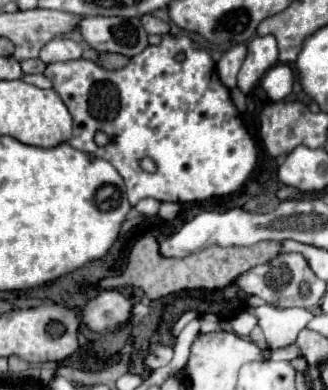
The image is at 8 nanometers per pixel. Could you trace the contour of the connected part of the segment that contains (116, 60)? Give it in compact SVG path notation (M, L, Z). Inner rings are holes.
M99 54L97 58L97 64L107 70L121 70L127 66L127 62L129 62L127 56L115 56L115 54Z

